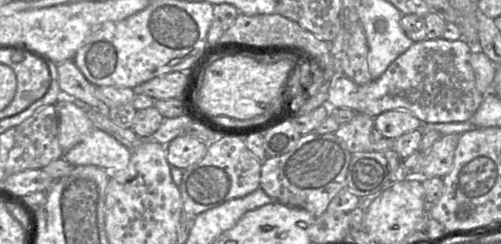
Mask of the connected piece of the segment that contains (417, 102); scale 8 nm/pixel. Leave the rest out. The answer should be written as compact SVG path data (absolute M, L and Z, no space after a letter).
M425 39L393 61L376 80L358 85L346 76L337 76L328 91L330 108L350 108L371 117L394 109L405 109L424 123L463 122L480 107L484 95L476 86L470 64L471 45L463 40Z

